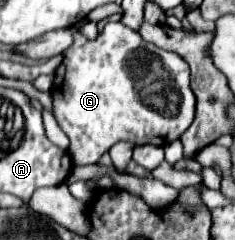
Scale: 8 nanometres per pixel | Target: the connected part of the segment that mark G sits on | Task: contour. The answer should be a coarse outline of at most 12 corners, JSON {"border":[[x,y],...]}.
{"border":[[121,22],[55,70],[73,166],[167,146],[195,94],[175,52]]}

